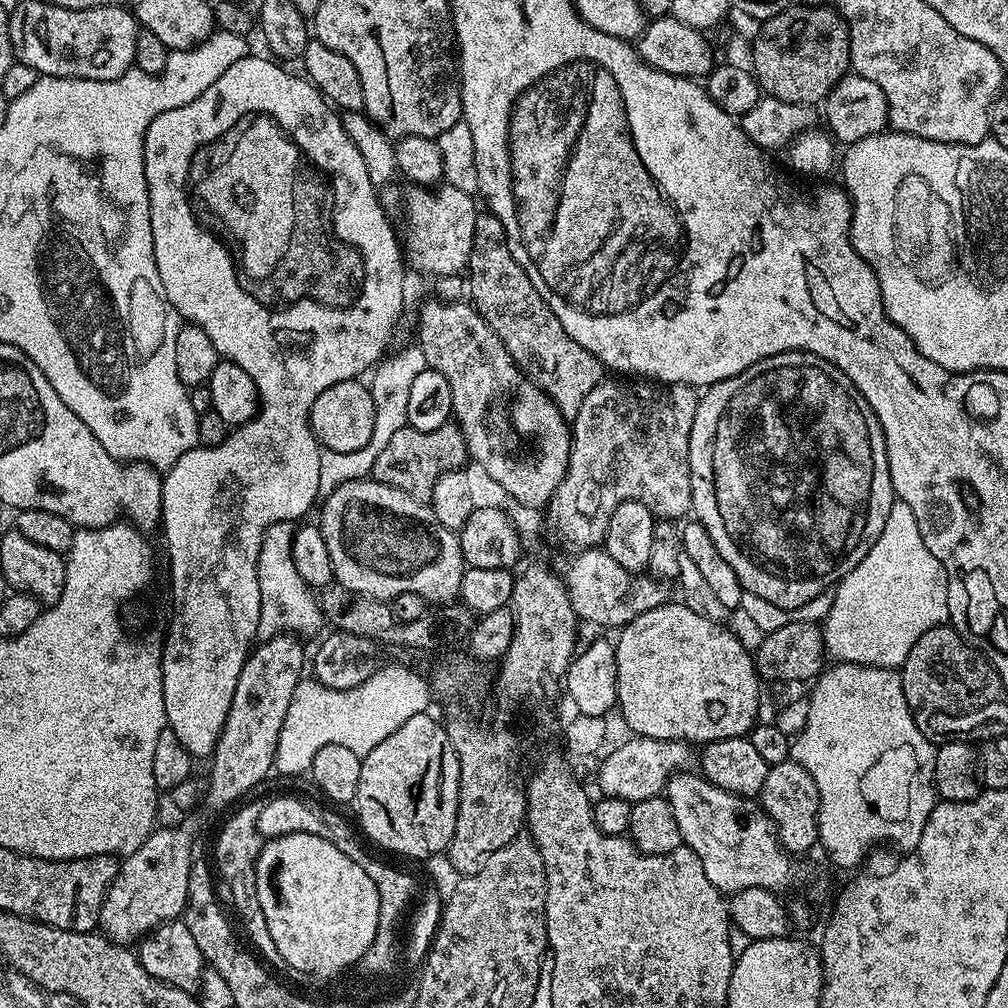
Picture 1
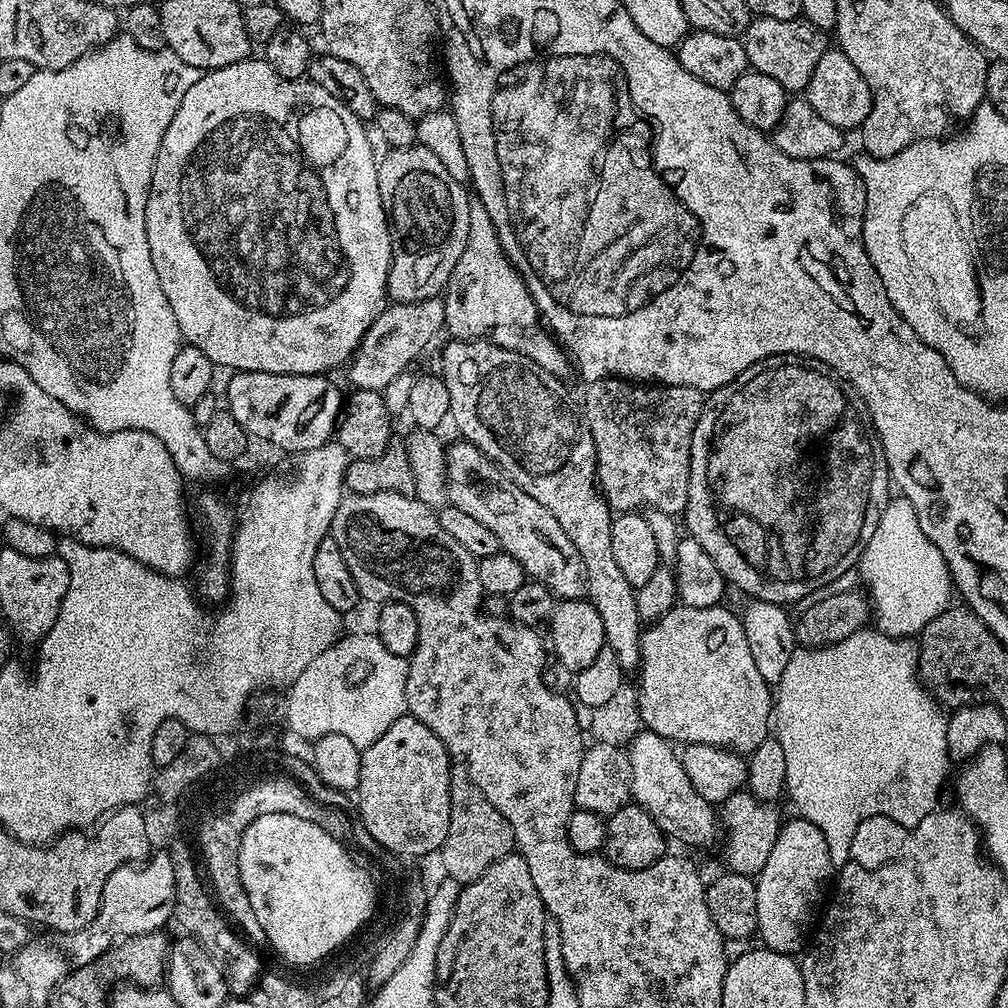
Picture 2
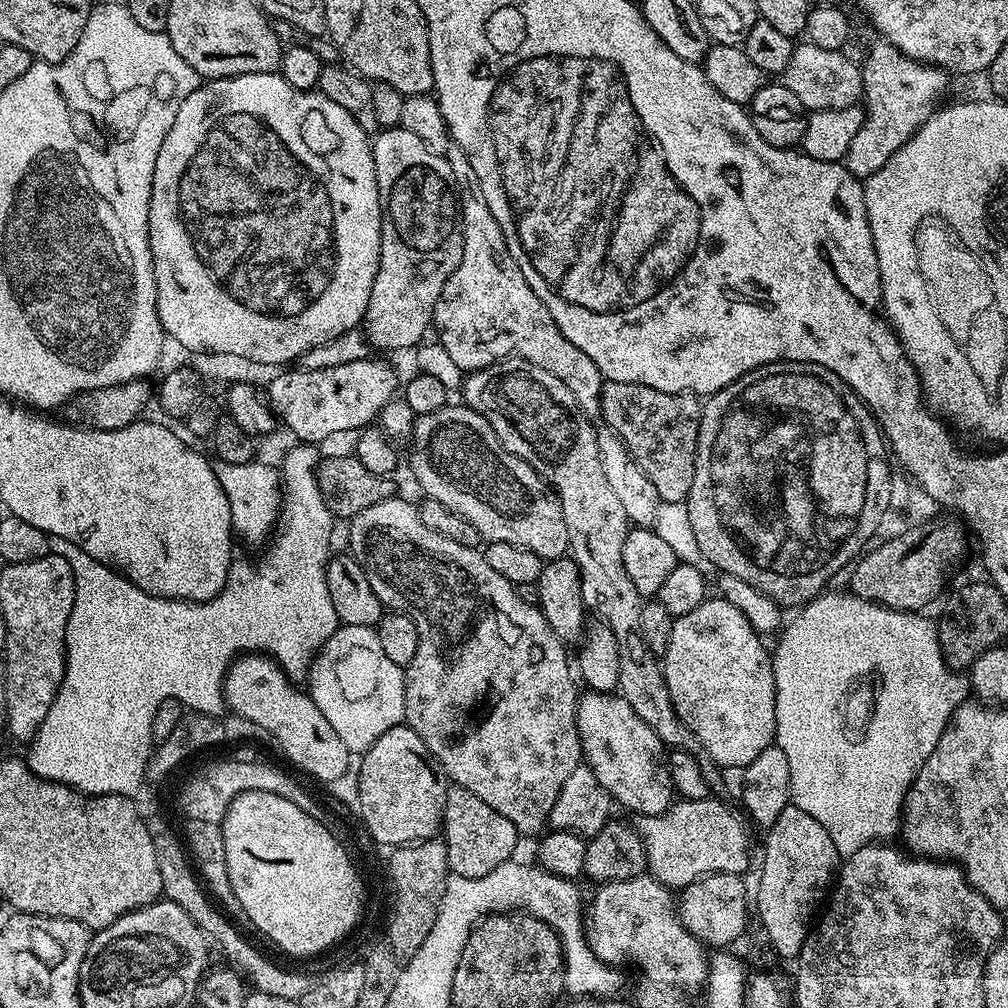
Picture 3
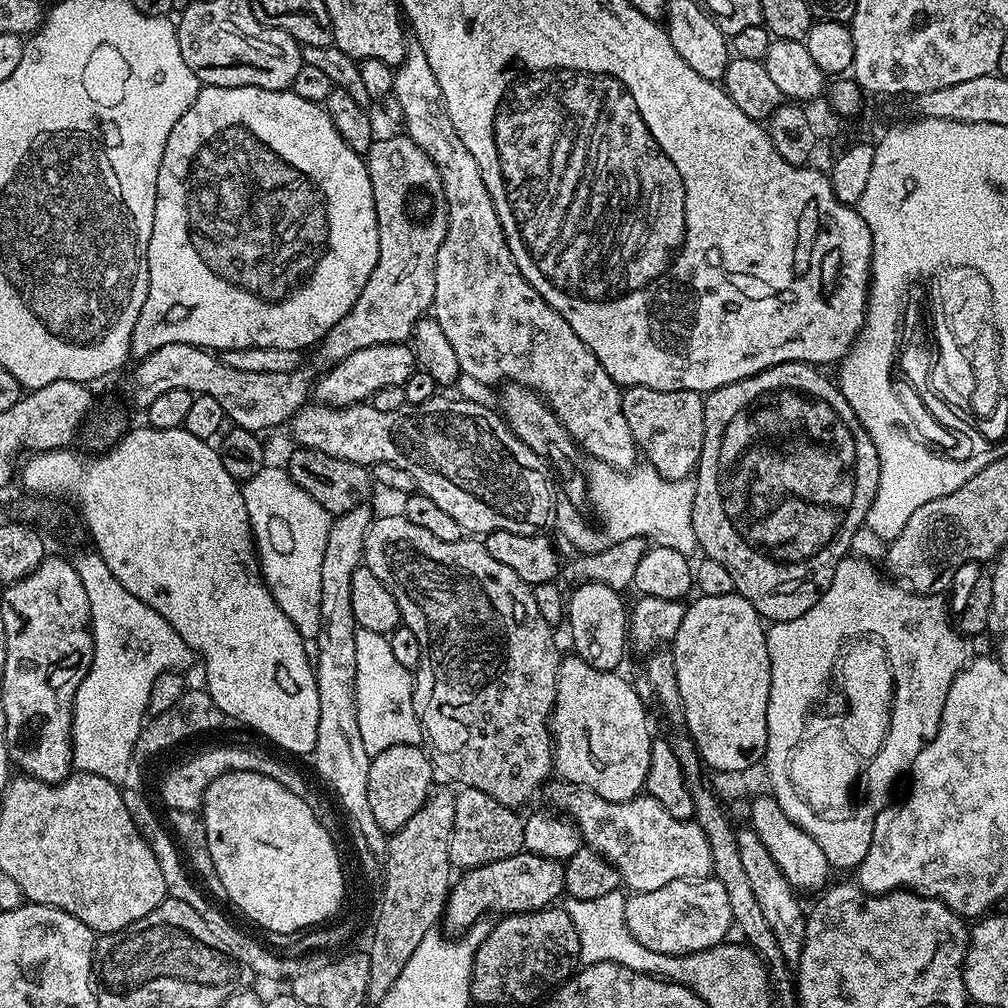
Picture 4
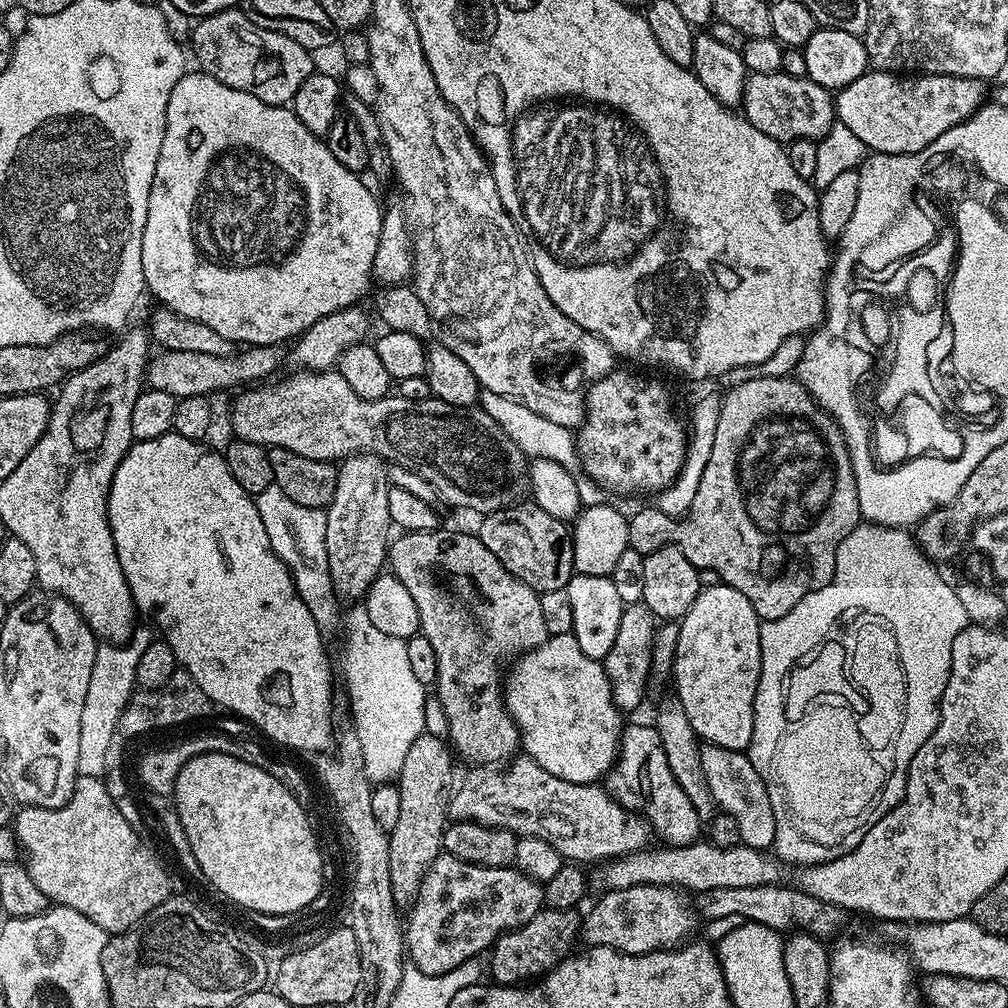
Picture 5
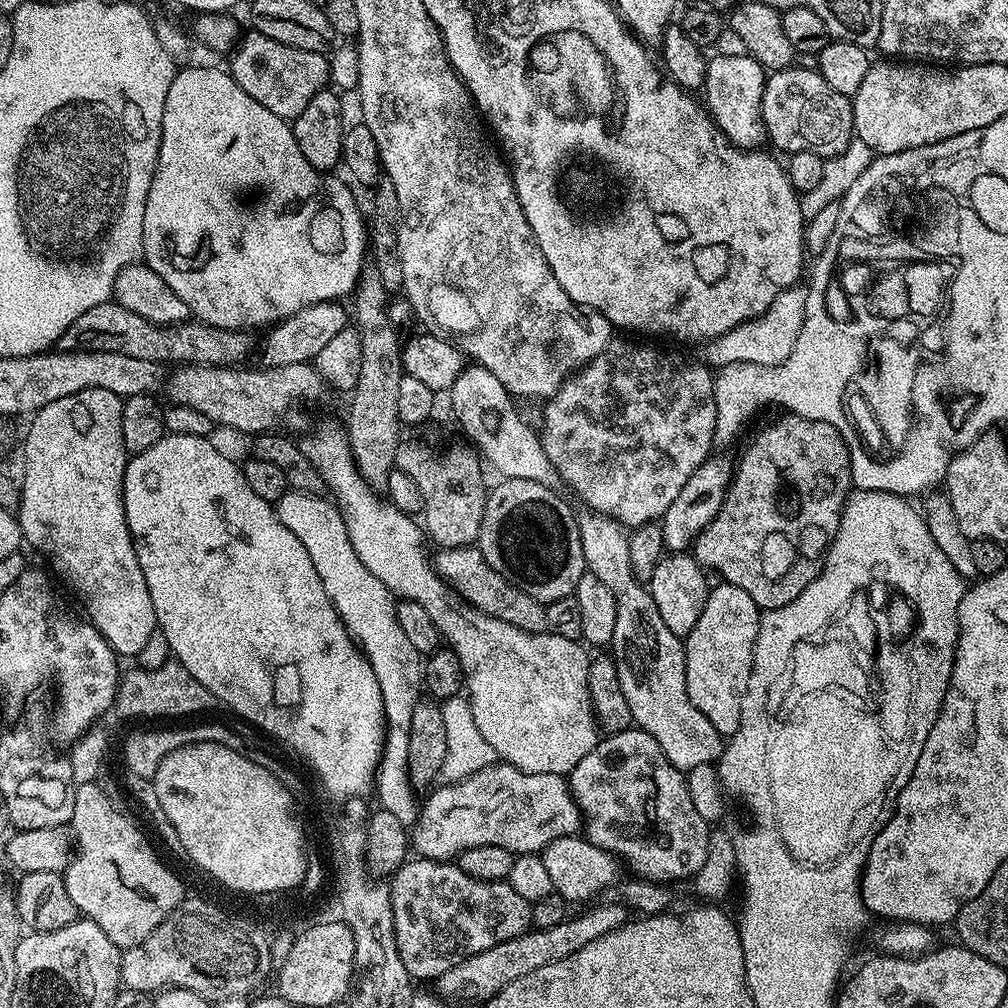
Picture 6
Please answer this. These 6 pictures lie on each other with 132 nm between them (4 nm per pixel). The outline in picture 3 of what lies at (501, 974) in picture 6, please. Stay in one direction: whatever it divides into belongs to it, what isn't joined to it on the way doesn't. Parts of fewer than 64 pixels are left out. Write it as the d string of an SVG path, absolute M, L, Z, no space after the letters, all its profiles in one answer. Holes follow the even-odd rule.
M713 872L700 877L699 880L695 880L692 884L688 884L679 893L678 911L681 924L684 924L686 930L690 930L690 934L694 934L694 938L698 938L701 944L709 949L727 949L734 942L734 938L738 938L738 934L742 934L749 927L750 892L744 889L744 884L740 880L743 879L735 872Z

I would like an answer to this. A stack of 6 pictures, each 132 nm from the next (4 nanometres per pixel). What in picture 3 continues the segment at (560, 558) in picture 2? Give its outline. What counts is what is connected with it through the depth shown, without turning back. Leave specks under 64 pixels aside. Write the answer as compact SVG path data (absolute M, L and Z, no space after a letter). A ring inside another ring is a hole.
M452 402L434 410L434 414L417 416L410 437L411 444L412 472L424 491L423 495L429 500L442 502L442 506L446 506L446 510L454 510L454 514L462 514L466 522L474 522L478 534L485 541L497 540L522 546L538 554L545 562L559 560L569 551L566 522L563 521L562 506L556 496L546 490L544 481L529 464L504 449L502 442L498 442L498 434L494 434L483 414L463 403Z

